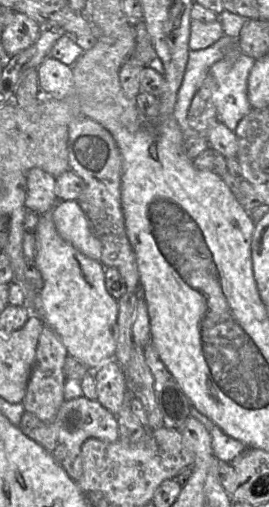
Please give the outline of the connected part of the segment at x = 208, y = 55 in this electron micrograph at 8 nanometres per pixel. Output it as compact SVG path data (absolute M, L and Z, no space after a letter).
M224 35L208 48L189 50L188 61L174 107L174 116L182 132L187 128L187 114L193 97L208 76L210 67L222 60L231 48L237 48L237 40Z

